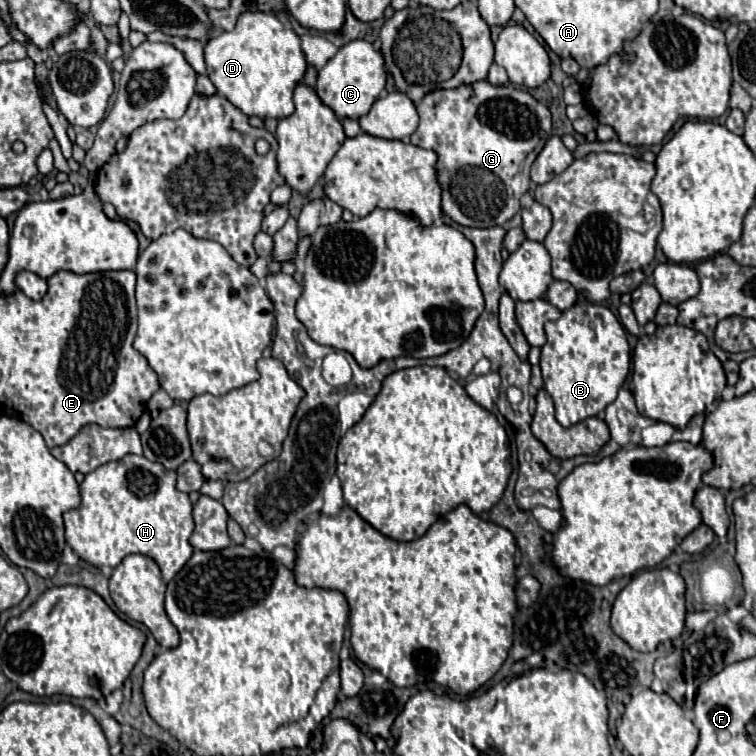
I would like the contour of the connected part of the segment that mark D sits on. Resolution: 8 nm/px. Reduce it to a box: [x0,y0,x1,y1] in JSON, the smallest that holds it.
[204,12,308,120]

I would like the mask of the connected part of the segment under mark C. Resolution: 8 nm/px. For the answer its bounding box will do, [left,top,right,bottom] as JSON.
[316,40,386,120]

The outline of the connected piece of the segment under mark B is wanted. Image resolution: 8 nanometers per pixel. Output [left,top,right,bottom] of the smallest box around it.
[540,302,630,428]

